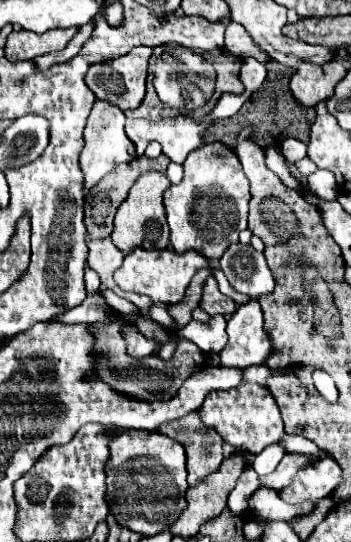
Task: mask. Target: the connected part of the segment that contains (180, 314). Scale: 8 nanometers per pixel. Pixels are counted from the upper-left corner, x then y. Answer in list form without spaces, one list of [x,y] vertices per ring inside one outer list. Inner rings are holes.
[[[211,264],[209,268],[197,270],[195,276],[193,276],[193,280],[191,280],[191,284],[189,284],[189,288],[187,288],[187,292],[185,292],[185,298],[183,298],[179,304],[167,306],[169,314],[171,314],[173,320],[177,322],[177,328],[183,328],[183,326],[187,326],[187,324],[191,322],[191,312],[199,306],[201,292],[203,292],[203,284],[205,284],[207,276],[213,274],[213,272],[211,272],[213,268],[215,268],[215,264]]]

